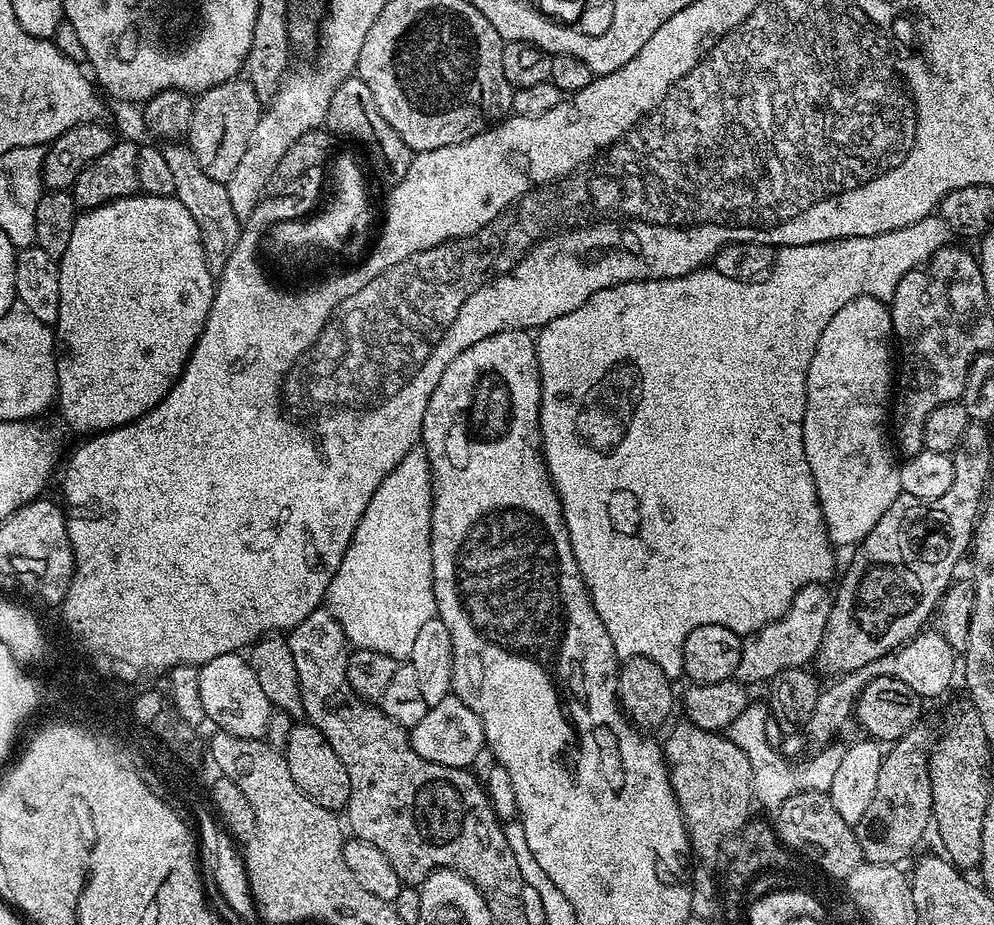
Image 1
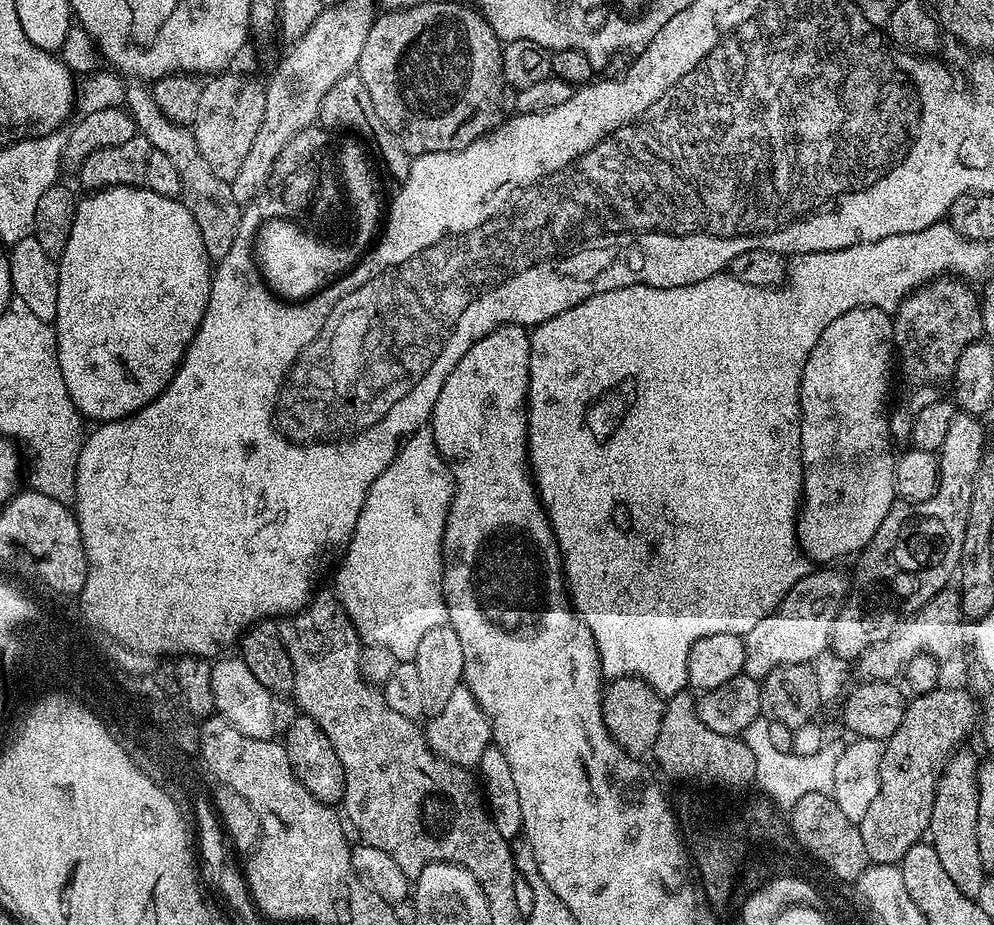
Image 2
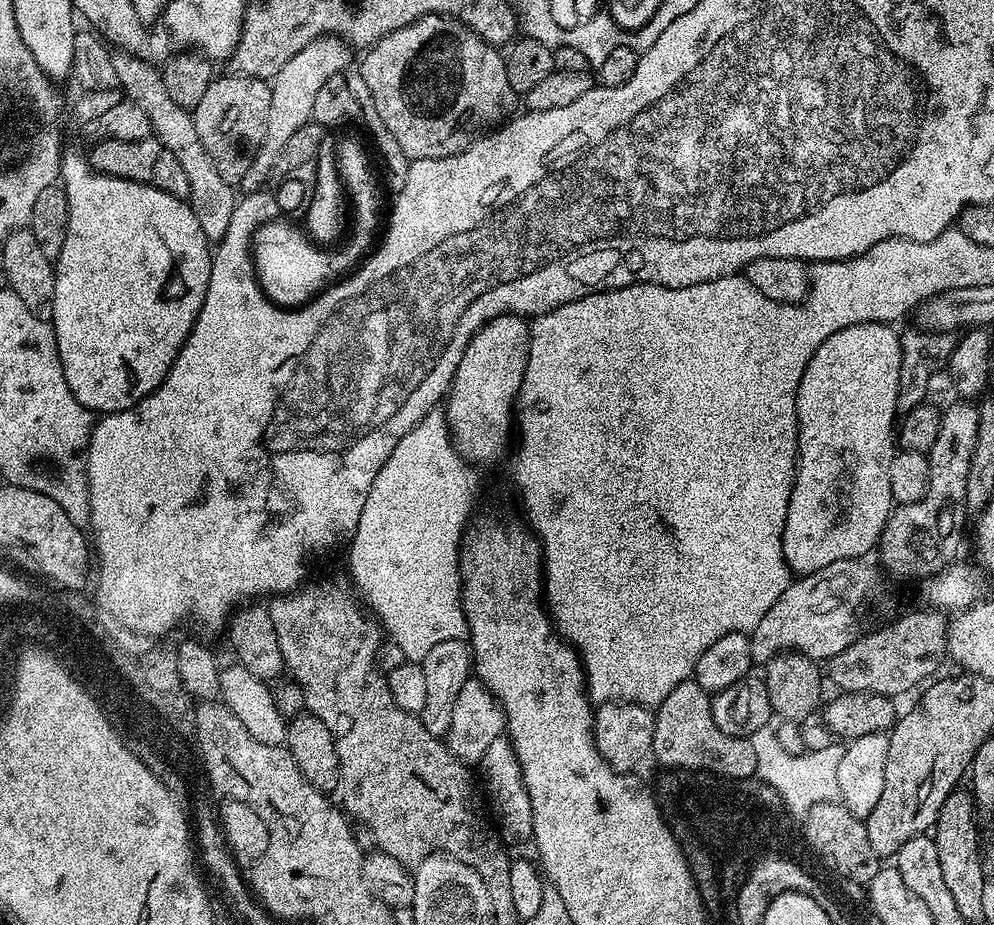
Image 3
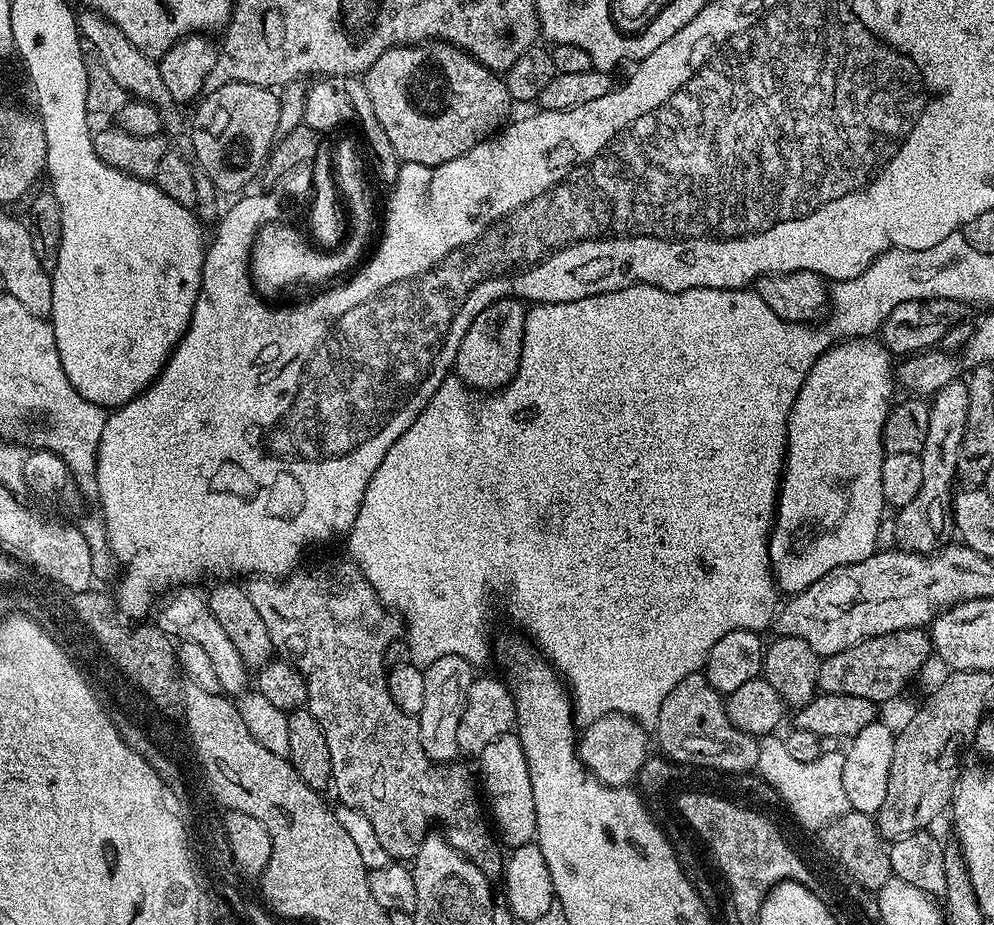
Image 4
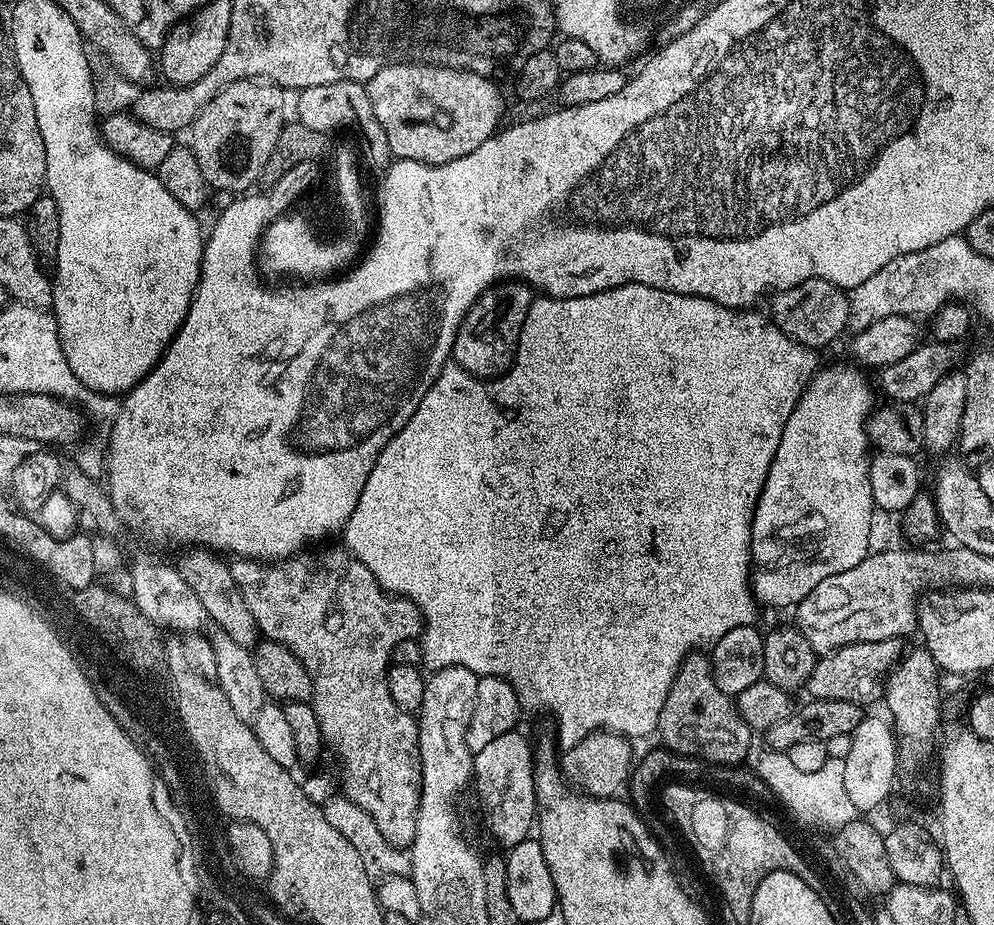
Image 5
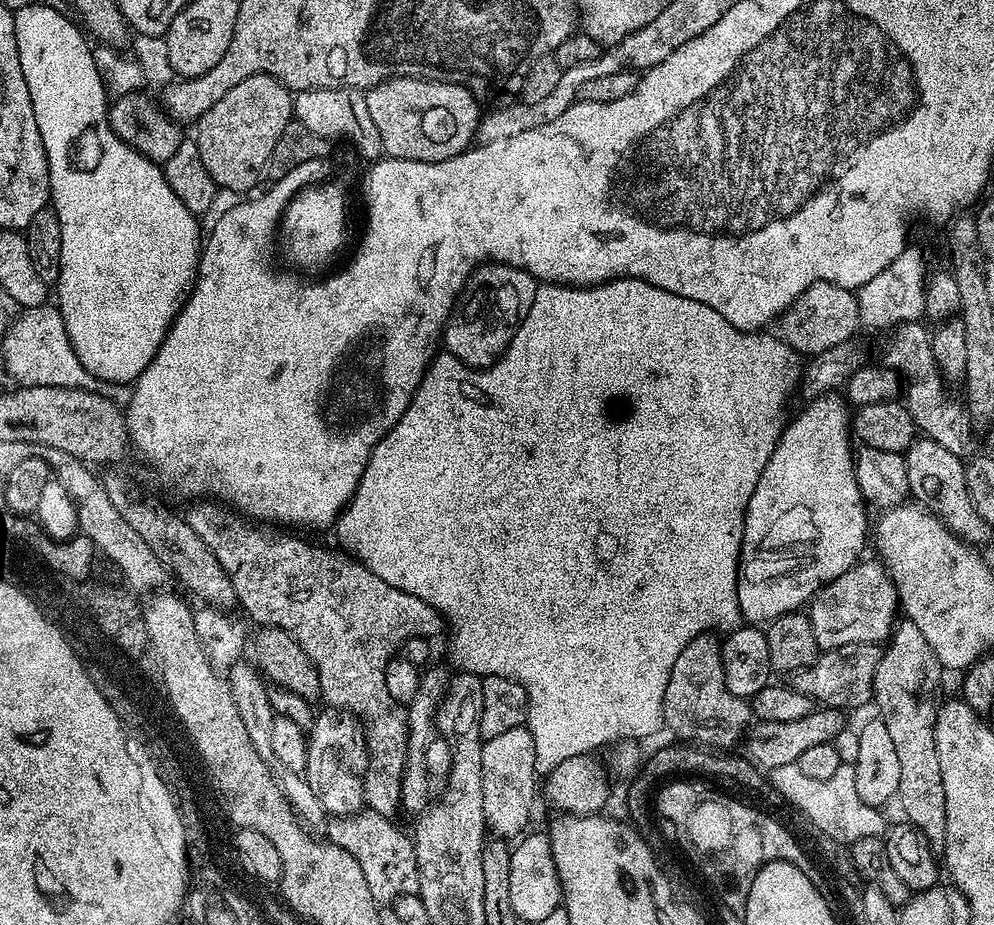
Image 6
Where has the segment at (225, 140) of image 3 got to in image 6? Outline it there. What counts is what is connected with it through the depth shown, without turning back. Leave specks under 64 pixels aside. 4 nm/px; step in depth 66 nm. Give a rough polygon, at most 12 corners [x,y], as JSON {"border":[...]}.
{"border":[[251,76],[196,121],[217,189],[265,175],[293,93]]}

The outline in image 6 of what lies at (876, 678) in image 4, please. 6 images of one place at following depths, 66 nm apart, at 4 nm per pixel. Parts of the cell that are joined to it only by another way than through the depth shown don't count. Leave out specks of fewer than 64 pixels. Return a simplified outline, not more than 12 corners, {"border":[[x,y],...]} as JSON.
{"border":[[880,644],[821,651],[795,677],[826,708],[873,699]]}

